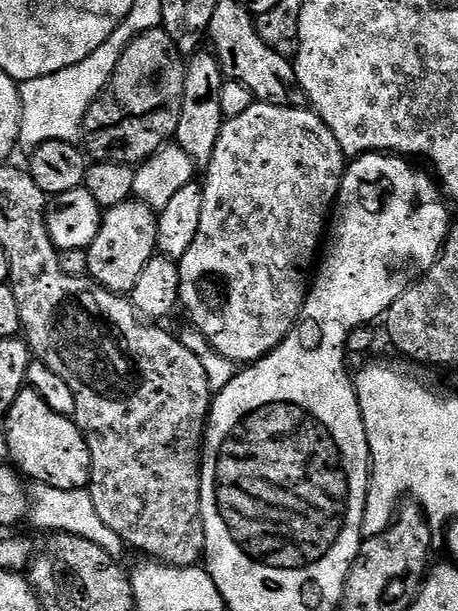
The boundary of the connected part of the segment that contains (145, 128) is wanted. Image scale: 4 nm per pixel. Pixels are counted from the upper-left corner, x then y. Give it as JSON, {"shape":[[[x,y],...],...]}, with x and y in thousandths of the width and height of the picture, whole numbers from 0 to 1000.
{"shape":[[[354,46],[303,56],[275,79],[275,85],[266,85],[266,98],[258,98],[258,111],[249,111],[249,124],[236,134],[236,142],[210,159],[183,191],[179,239],[194,260],[255,265],[295,275],[356,239],[369,237],[384,224],[404,144],[406,95],[389,85],[389,79],[380,79],[380,65],[371,65]]]}

